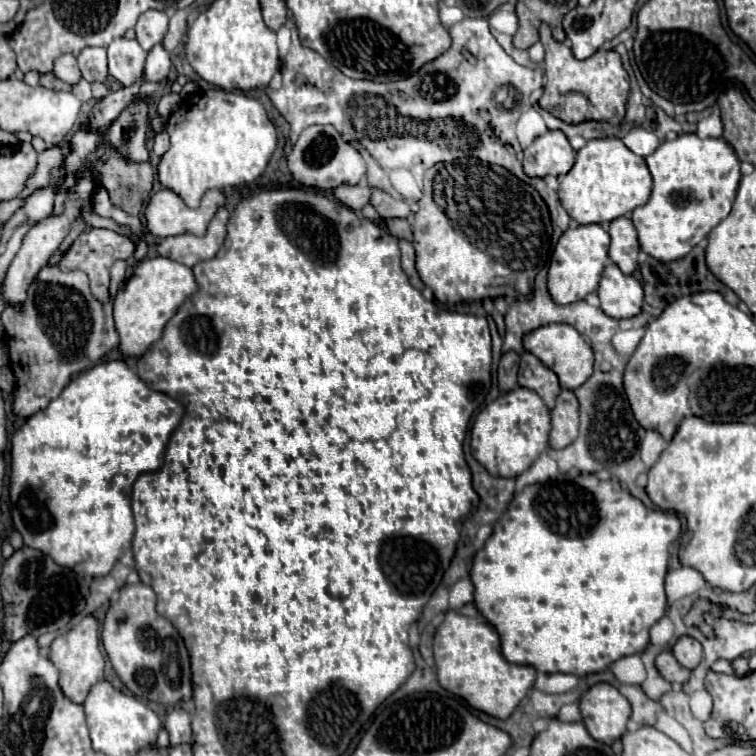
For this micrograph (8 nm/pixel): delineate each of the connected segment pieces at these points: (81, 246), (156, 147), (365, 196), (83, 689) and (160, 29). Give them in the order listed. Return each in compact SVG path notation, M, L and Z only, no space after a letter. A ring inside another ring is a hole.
M91 228L89 232L81 234L73 244L71 248L65 252L65 256L61 258L59 262L59 268L63 272L69 272L69 270L83 270L89 280L91 280L91 292L93 296L105 304L109 302L109 270L113 266L113 262L117 260L127 260L131 254L135 252L135 242L127 236L121 236L113 230L107 230L107 228Z
M167 132L157 134L157 136L155 136L155 142L153 142L153 152L155 152L157 156L163 156L163 154L167 152L167 148L169 148L169 134L167 134Z
M341 184L333 190L333 198L351 210L361 210L371 198L371 186Z
M85 616L75 628L61 634L51 644L49 658L61 672L61 676L59 676L61 690L65 692L65 696L69 696L77 704L81 704L81 700L85 700L85 696L89 694L89 688L93 684L97 684L97 680L101 680L103 670L105 670L105 658L99 650L99 634L97 632L99 632L99 620L95 616Z
M147 10L139 16L135 32L143 50L151 50L155 44L161 44L163 36L167 34L167 20L169 18L163 10Z

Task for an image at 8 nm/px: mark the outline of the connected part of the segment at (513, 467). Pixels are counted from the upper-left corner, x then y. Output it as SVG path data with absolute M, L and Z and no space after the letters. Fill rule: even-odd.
M515 388L485 406L471 426L471 452L493 476L517 478L547 450L551 416L545 402L529 388Z

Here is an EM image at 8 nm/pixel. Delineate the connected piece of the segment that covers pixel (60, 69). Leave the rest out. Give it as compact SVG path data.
M65 54L65 56L61 56L61 58L55 60L53 74L59 80L67 82L69 86L73 86L73 84L77 84L81 80L81 72L77 68L77 60L75 60L75 56L69 56L69 54Z

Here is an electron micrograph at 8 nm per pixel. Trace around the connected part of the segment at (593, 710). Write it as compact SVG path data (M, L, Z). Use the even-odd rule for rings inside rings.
M595 684L591 686L579 700L579 708L583 714L583 724L589 728L589 734L595 740L601 740L603 744L613 744L619 740L627 730L627 720L631 716L631 704L629 700L611 684Z

